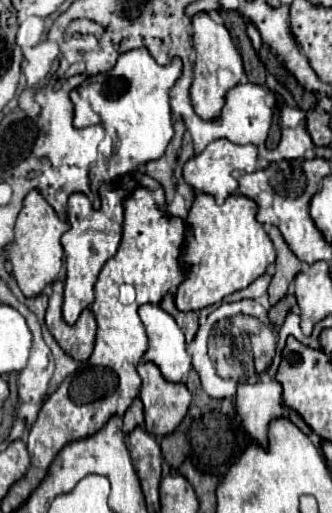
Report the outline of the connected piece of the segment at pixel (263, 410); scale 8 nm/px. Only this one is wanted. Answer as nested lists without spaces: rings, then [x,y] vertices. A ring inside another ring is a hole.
[[[280,329],[278,335],[276,354],[271,366],[268,368],[270,382],[264,382],[264,384],[260,384],[260,382],[258,384],[242,384],[242,386],[238,386],[238,392],[236,392],[236,410],[242,416],[242,426],[246,428],[246,432],[253,438],[253,441],[260,444],[264,450],[268,450],[266,446],[268,446],[268,426],[270,426],[270,422],[276,420],[276,418],[288,418],[286,416],[286,408],[284,408],[284,398],[282,398],[282,386],[275,380],[276,371],[282,361],[282,351],[286,345],[286,342],[284,342],[280,346]]]

